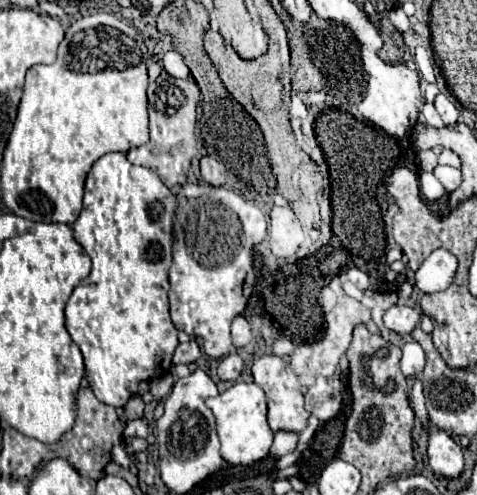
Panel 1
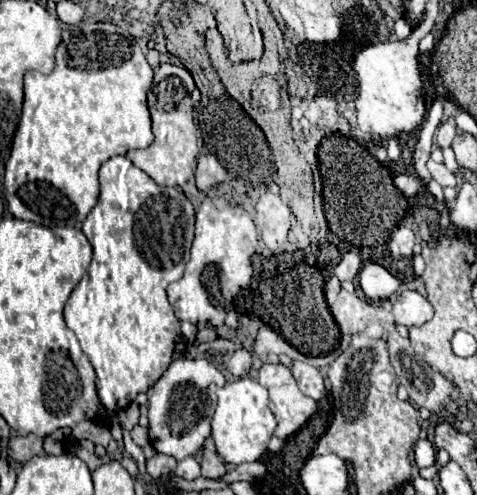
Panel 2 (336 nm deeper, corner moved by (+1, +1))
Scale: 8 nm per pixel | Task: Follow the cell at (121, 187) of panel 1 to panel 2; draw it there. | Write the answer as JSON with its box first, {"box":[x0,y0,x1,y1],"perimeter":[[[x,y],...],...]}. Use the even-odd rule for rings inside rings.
{"box":[65,156,195,412],"perimeter":[[[125,156],[109,158],[99,170],[101,194],[83,222],[83,234],[93,246],[93,260],[83,280],[65,304],[65,322],[75,332],[83,352],[97,372],[97,392],[109,412],[127,408],[137,394],[147,392],[169,368],[177,354],[185,352],[181,324],[167,300],[167,286],[185,270],[185,254],[191,250],[195,210],[181,188],[161,188]]]}

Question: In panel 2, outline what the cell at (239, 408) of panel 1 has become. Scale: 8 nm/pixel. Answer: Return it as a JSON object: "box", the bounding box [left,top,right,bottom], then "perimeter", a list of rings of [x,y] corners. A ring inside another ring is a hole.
{"box":[211,378,277,466],"perimeter":[[[239,378],[219,388],[217,396],[219,396],[219,402],[211,420],[211,430],[213,430],[213,440],[217,444],[219,456],[233,466],[259,460],[261,454],[267,450],[267,444],[277,426],[277,420],[267,406],[269,402],[267,388],[263,388],[257,380]]]}

